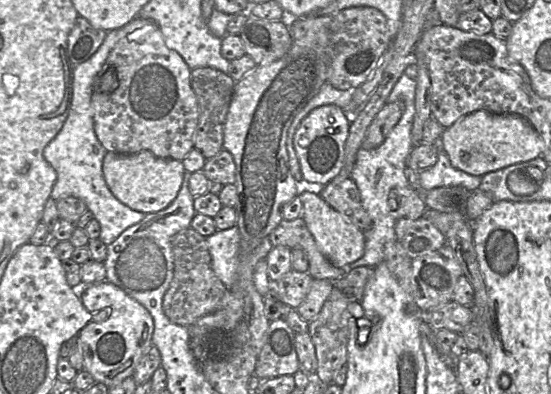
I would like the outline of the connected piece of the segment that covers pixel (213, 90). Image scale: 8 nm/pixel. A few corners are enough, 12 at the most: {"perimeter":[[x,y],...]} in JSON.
{"perimeter":[[191,70],[198,102],[194,148],[223,149],[235,82],[220,70]]}

